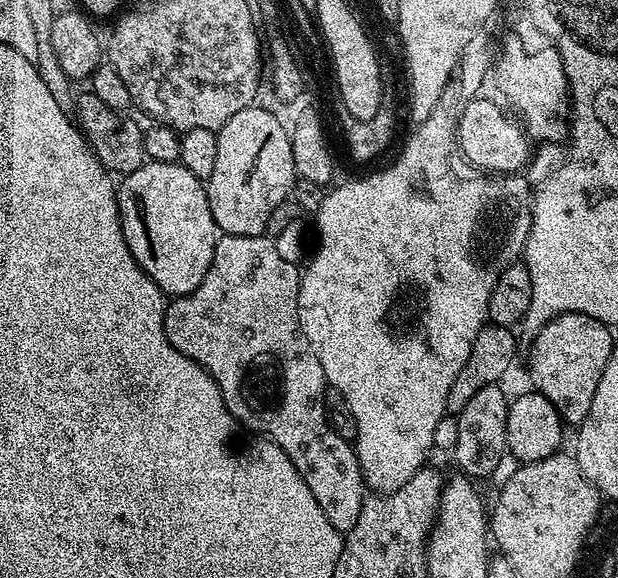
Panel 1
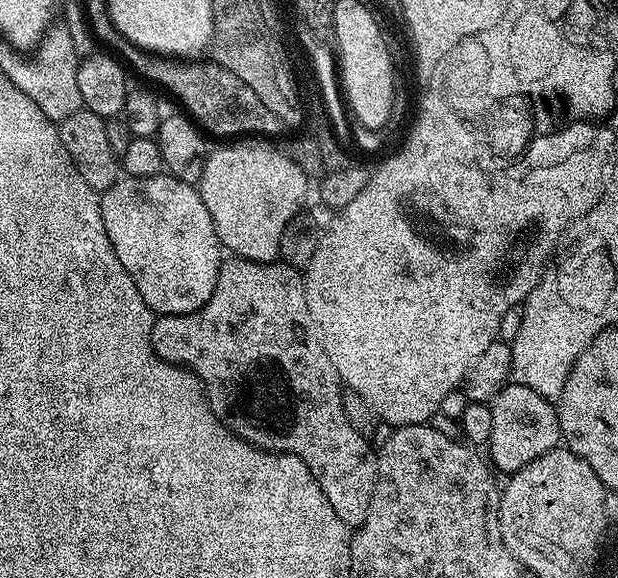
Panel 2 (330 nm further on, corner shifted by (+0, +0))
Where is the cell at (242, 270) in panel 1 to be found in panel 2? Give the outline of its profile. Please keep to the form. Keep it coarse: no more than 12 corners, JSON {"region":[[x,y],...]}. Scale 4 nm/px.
{"region":[[228,258],[152,345],[256,448],[370,514],[375,447],[301,269]]}

